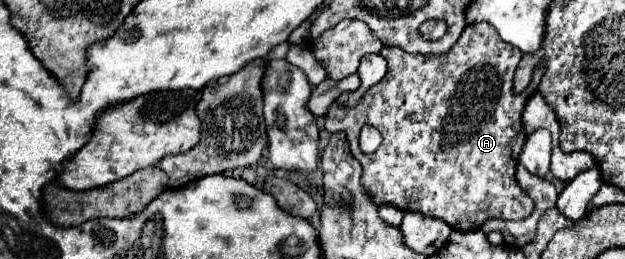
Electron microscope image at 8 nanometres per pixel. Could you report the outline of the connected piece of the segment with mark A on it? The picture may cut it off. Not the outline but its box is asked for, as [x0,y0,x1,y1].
[326,22,542,232]

